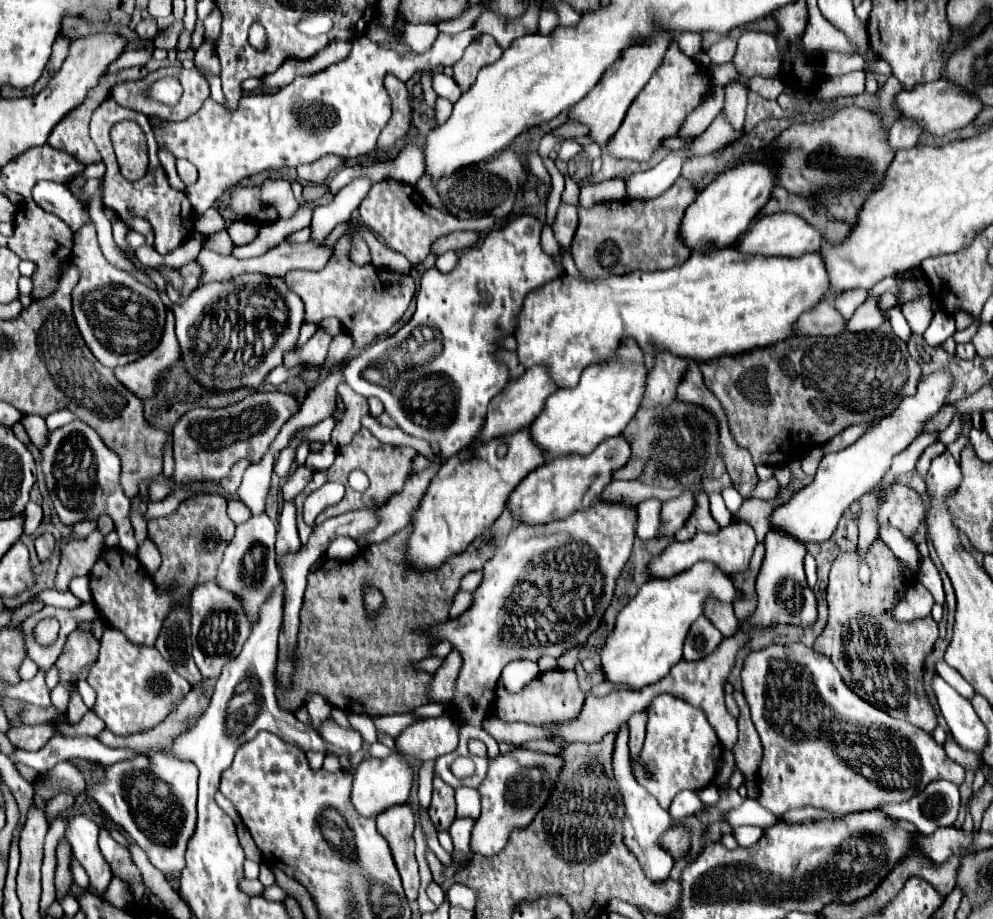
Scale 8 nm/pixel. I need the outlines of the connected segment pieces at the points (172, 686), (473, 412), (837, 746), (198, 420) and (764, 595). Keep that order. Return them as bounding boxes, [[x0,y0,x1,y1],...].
[[87,627,191,735],[345,217,563,459],[741,645,965,815],[173,389,299,485],[749,529,817,627]]

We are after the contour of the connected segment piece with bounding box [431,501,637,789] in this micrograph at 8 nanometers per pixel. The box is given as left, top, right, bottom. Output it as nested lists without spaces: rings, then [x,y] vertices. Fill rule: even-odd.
[[[597,501],[593,503],[587,511],[577,511],[569,515],[567,519],[561,521],[549,521],[545,525],[529,525],[521,523],[511,533],[507,539],[497,547],[497,553],[491,561],[487,561],[483,569],[483,583],[475,591],[475,603],[467,613],[463,613],[459,619],[449,619],[447,623],[441,623],[431,627],[431,633],[437,635],[441,641],[451,641],[457,651],[461,651],[463,657],[463,669],[457,679],[457,689],[455,689],[455,701],[453,707],[457,711],[457,717],[461,719],[463,727],[459,731],[459,747],[457,755],[443,755],[437,759],[435,765],[435,775],[439,775],[447,785],[453,789],[457,787],[473,787],[477,789],[485,775],[487,775],[487,763],[489,759],[495,759],[499,755],[497,741],[489,737],[481,729],[481,721],[489,715],[493,701],[495,701],[495,687],[497,679],[503,671],[503,667],[515,659],[531,659],[537,661],[543,655],[551,657],[561,657],[569,649],[581,647],[587,637],[599,627],[615,591],[615,581],[621,575],[623,565],[627,563],[631,555],[631,547],[635,541],[635,527],[637,527],[637,511],[635,507],[629,507],[627,503],[607,503],[607,501]],[[533,595],[547,595],[547,607],[549,611],[539,611],[533,601]],[[469,739],[479,739],[487,745],[487,759],[483,757],[473,757],[467,749]],[[457,757],[471,757],[477,771],[469,779],[457,779],[451,773],[451,763]]]

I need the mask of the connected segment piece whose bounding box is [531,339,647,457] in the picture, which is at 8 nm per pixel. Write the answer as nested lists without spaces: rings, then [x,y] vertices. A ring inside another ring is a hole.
[[[623,339],[615,353],[615,359],[585,367],[577,387],[559,389],[553,393],[541,415],[533,421],[531,435],[551,457],[571,453],[589,455],[603,439],[623,433],[627,423],[637,413],[647,381],[643,349],[635,339]]]

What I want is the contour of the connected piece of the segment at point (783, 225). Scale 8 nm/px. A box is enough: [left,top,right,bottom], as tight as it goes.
[739,213,825,257]

